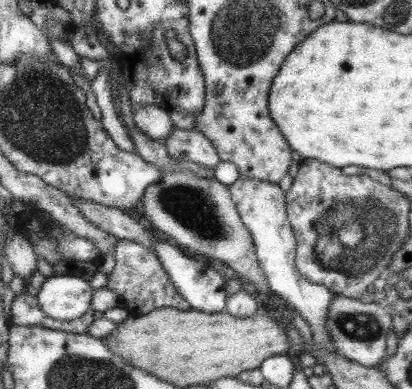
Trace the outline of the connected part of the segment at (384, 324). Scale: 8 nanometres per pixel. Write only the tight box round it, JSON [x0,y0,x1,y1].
[327,294,393,367]

